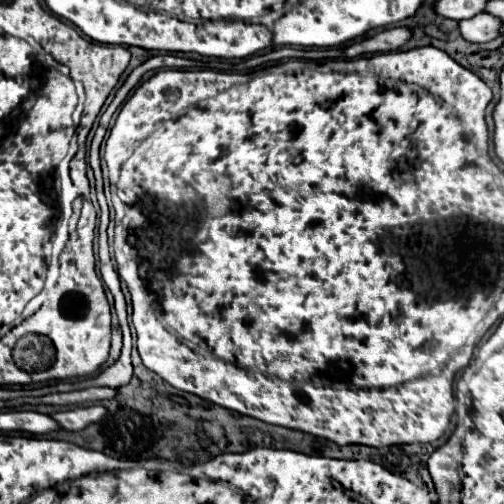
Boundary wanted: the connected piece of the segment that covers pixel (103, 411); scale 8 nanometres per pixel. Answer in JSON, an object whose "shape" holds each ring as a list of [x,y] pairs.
{"shape":[[[99,404],[53,414],[53,418],[55,418],[65,430],[83,430],[83,428],[95,424],[95,422],[101,422],[105,416],[107,416],[107,408],[103,408],[103,406],[99,406]]]}

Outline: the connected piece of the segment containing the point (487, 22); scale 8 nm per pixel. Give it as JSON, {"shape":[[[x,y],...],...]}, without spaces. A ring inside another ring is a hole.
{"shape":[[[487,12],[477,14],[469,20],[461,20],[461,36],[469,42],[491,42],[497,36],[501,36],[501,24],[503,20],[497,20],[497,16],[487,16]]]}

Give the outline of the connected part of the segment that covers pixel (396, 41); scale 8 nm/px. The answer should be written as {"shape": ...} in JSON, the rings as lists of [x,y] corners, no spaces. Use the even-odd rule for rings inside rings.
{"shape":[[[391,28],[383,30],[371,38],[365,38],[361,42],[353,42],[349,48],[345,48],[345,58],[355,58],[363,54],[377,54],[377,52],[393,52],[405,46],[411,40],[413,32],[409,28]]]}

